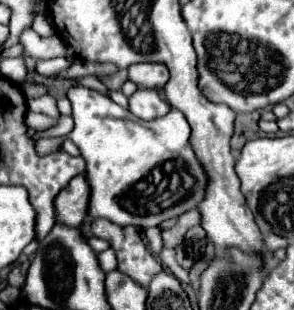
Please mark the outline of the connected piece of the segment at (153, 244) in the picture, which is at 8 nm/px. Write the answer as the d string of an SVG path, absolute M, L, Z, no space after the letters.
M150 227L145 230L148 247L153 254L159 254L163 248L163 241L158 227Z

